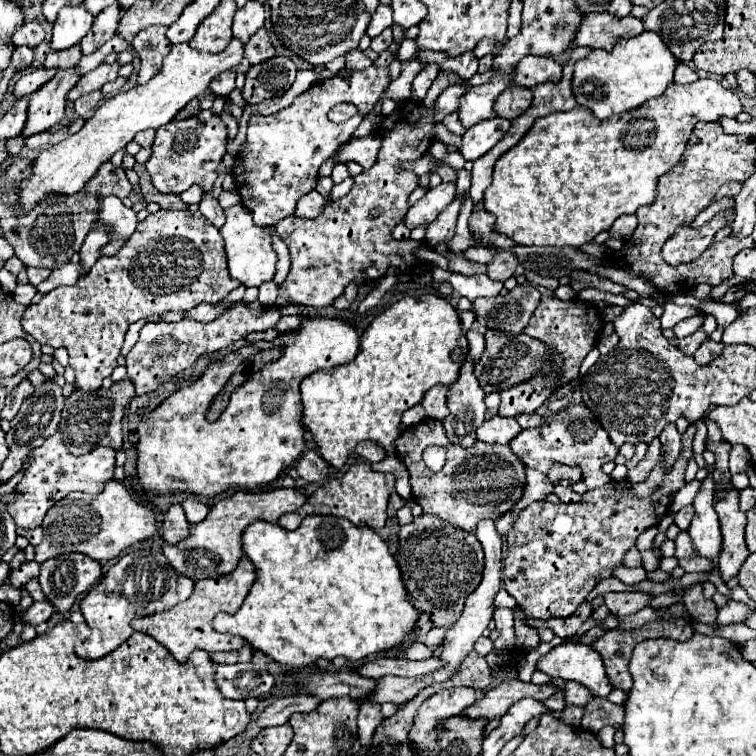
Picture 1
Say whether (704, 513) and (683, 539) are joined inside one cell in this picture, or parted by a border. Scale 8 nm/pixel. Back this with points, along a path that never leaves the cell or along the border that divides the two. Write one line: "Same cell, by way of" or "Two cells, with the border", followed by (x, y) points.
Two cells, with the border (686, 531), (689, 533), (689, 537), (691, 537), (693, 549), (701, 557), (716, 563)

